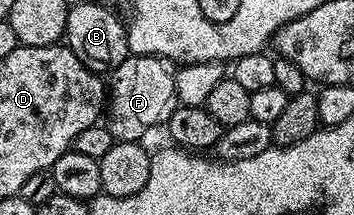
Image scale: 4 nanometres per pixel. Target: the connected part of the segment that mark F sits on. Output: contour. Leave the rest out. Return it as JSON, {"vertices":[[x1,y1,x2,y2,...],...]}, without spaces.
{"vertices":[[130,54,127,60,124,60,123,63,121,63,117,69,114,69,109,77,109,98,107,101,107,117,109,113,109,118,107,118,107,124,109,126,109,130,113,135,114,140,116,142,118,141,140,142,143,139,141,137,148,131,149,128,155,127,159,123,161,123,161,125,166,124,169,120,169,117,176,109,177,106,176,94,177,94,176,74,174,73,172,66,167,61,165,61,164,58,155,56,135,56,133,54]]}

